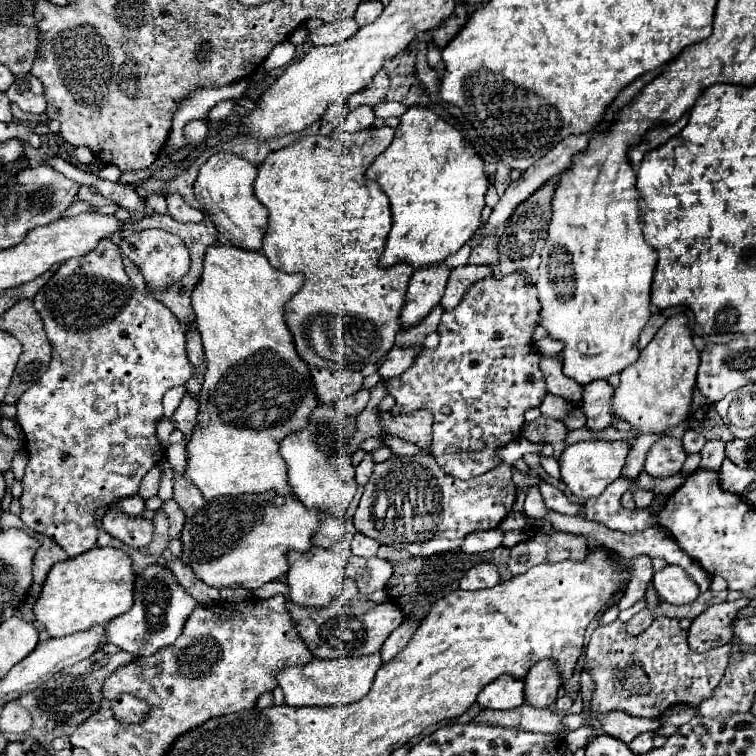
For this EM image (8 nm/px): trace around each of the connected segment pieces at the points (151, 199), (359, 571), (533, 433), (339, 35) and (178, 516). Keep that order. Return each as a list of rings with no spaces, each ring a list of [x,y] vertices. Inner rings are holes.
[[[150,194],[148,198],[146,198],[146,202],[148,202],[148,206],[156,212],[156,214],[168,214],[168,206],[166,206],[166,198],[164,196],[160,196],[160,194]]]
[[[352,556],[346,566],[346,576],[350,576],[362,594],[382,590],[392,576],[392,564],[382,558],[360,558]]]
[[[540,416],[538,420],[534,420],[534,422],[530,422],[530,424],[524,426],[522,436],[526,440],[530,440],[530,442],[550,442],[554,446],[554,450],[556,450],[554,456],[558,460],[560,452],[566,446],[568,430],[566,430],[566,426],[560,420],[552,420],[552,418]]]
[[[340,18],[334,22],[326,22],[314,30],[308,32],[308,38],[314,46],[326,46],[326,44],[340,44],[346,38],[354,36],[360,26],[354,18]]]
[[[168,500],[168,502],[162,502],[162,510],[166,512],[166,516],[170,520],[170,538],[178,538],[182,526],[184,526],[184,512],[182,512],[182,508],[174,500]]]

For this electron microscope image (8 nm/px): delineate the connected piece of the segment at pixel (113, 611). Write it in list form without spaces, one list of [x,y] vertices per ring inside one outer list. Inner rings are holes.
[[[96,546],[76,558],[56,562],[50,568],[34,604],[34,616],[36,622],[50,634],[50,638],[70,636],[96,624],[106,624],[112,618],[128,612],[134,604],[132,588],[132,560],[122,550]]]

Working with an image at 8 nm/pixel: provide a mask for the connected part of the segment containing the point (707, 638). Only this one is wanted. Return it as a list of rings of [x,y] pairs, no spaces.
[[[740,598],[734,602],[712,604],[710,608],[706,608],[698,618],[694,618],[692,626],[688,628],[688,646],[694,652],[706,652],[710,648],[728,644],[732,640],[730,624],[736,618],[736,612],[748,602],[748,598]]]

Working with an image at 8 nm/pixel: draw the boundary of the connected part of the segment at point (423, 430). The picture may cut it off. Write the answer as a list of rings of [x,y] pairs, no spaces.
[[[390,410],[378,412],[380,426],[386,434],[408,440],[422,450],[430,450],[430,434],[432,434],[432,416],[430,412],[414,412],[414,414],[392,414]]]

